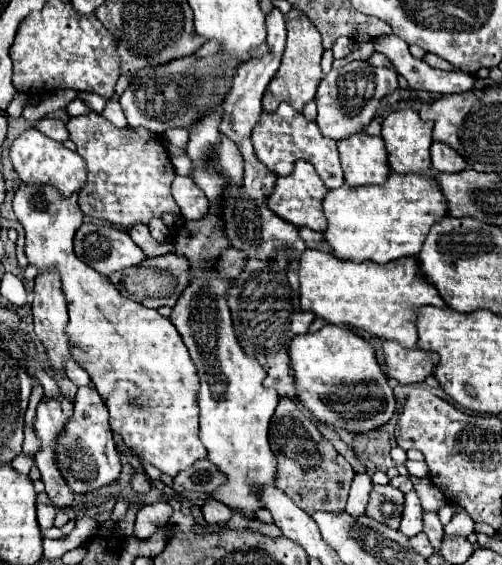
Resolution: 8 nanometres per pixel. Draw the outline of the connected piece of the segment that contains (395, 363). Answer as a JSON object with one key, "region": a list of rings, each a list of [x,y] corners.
{"region":[[[386,340],[382,348],[386,356],[388,376],[396,378],[400,384],[424,382],[426,376],[432,376],[434,368],[438,366],[438,354],[434,352],[426,352],[420,348],[406,350],[392,340]]]}

